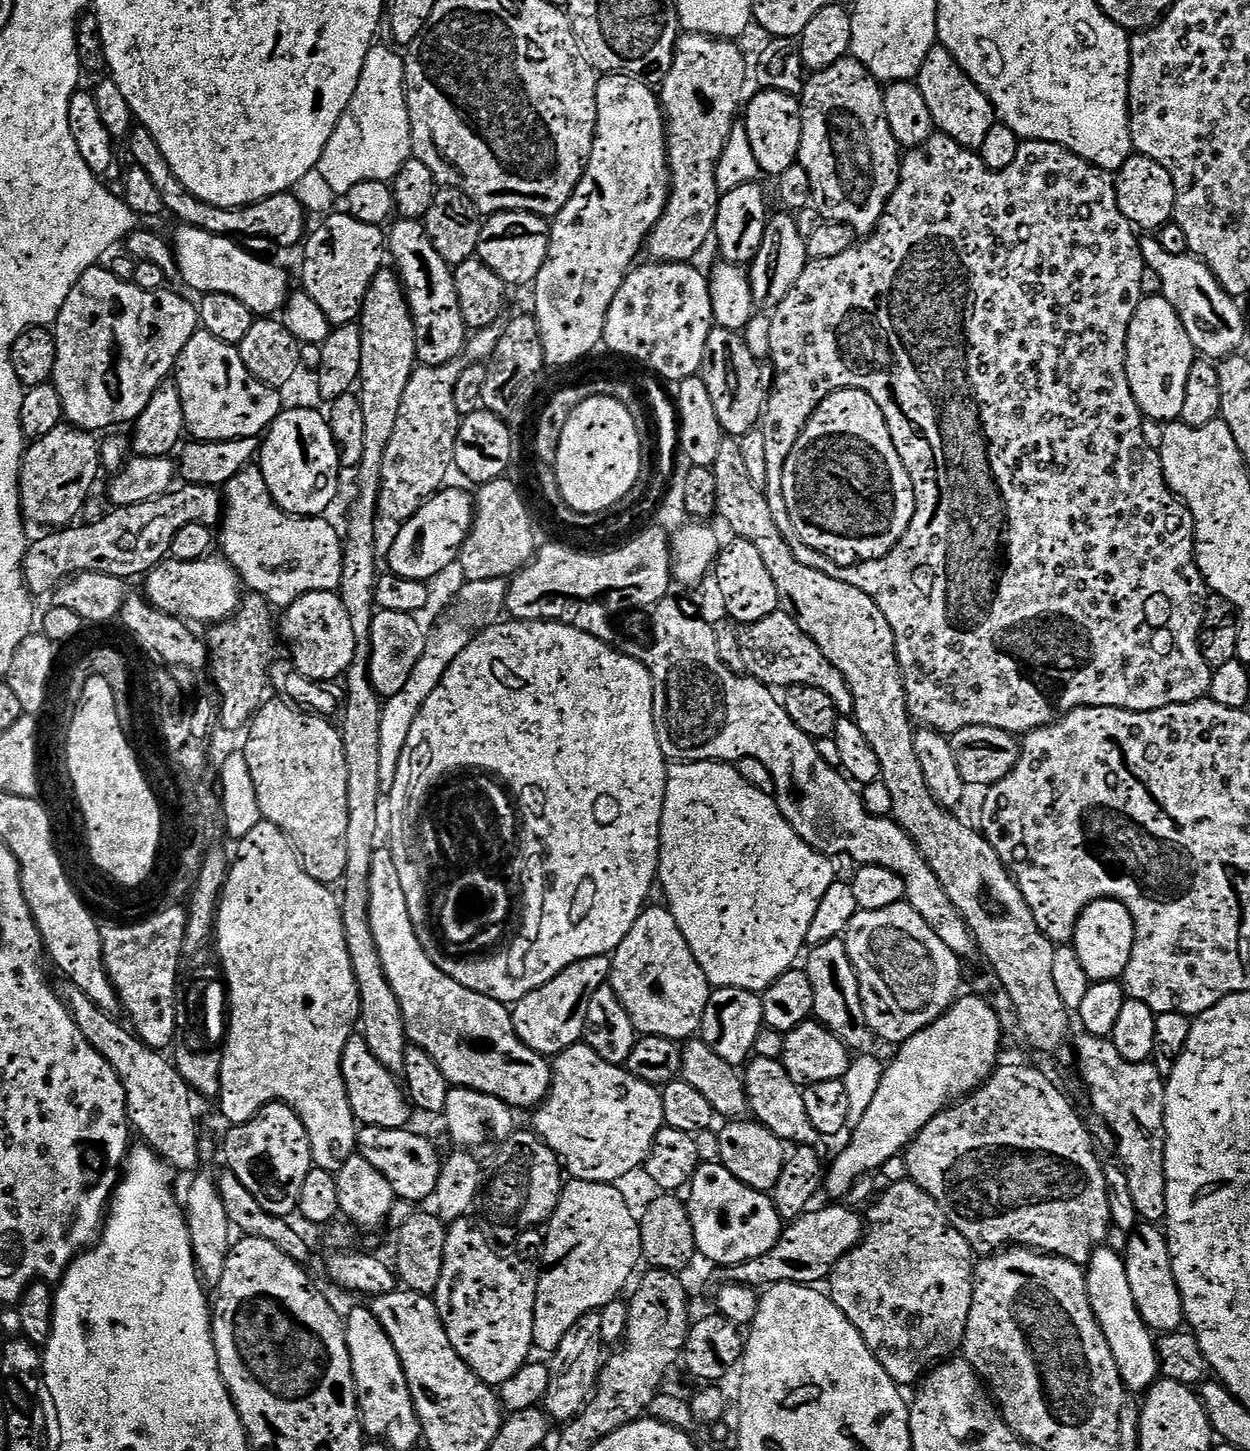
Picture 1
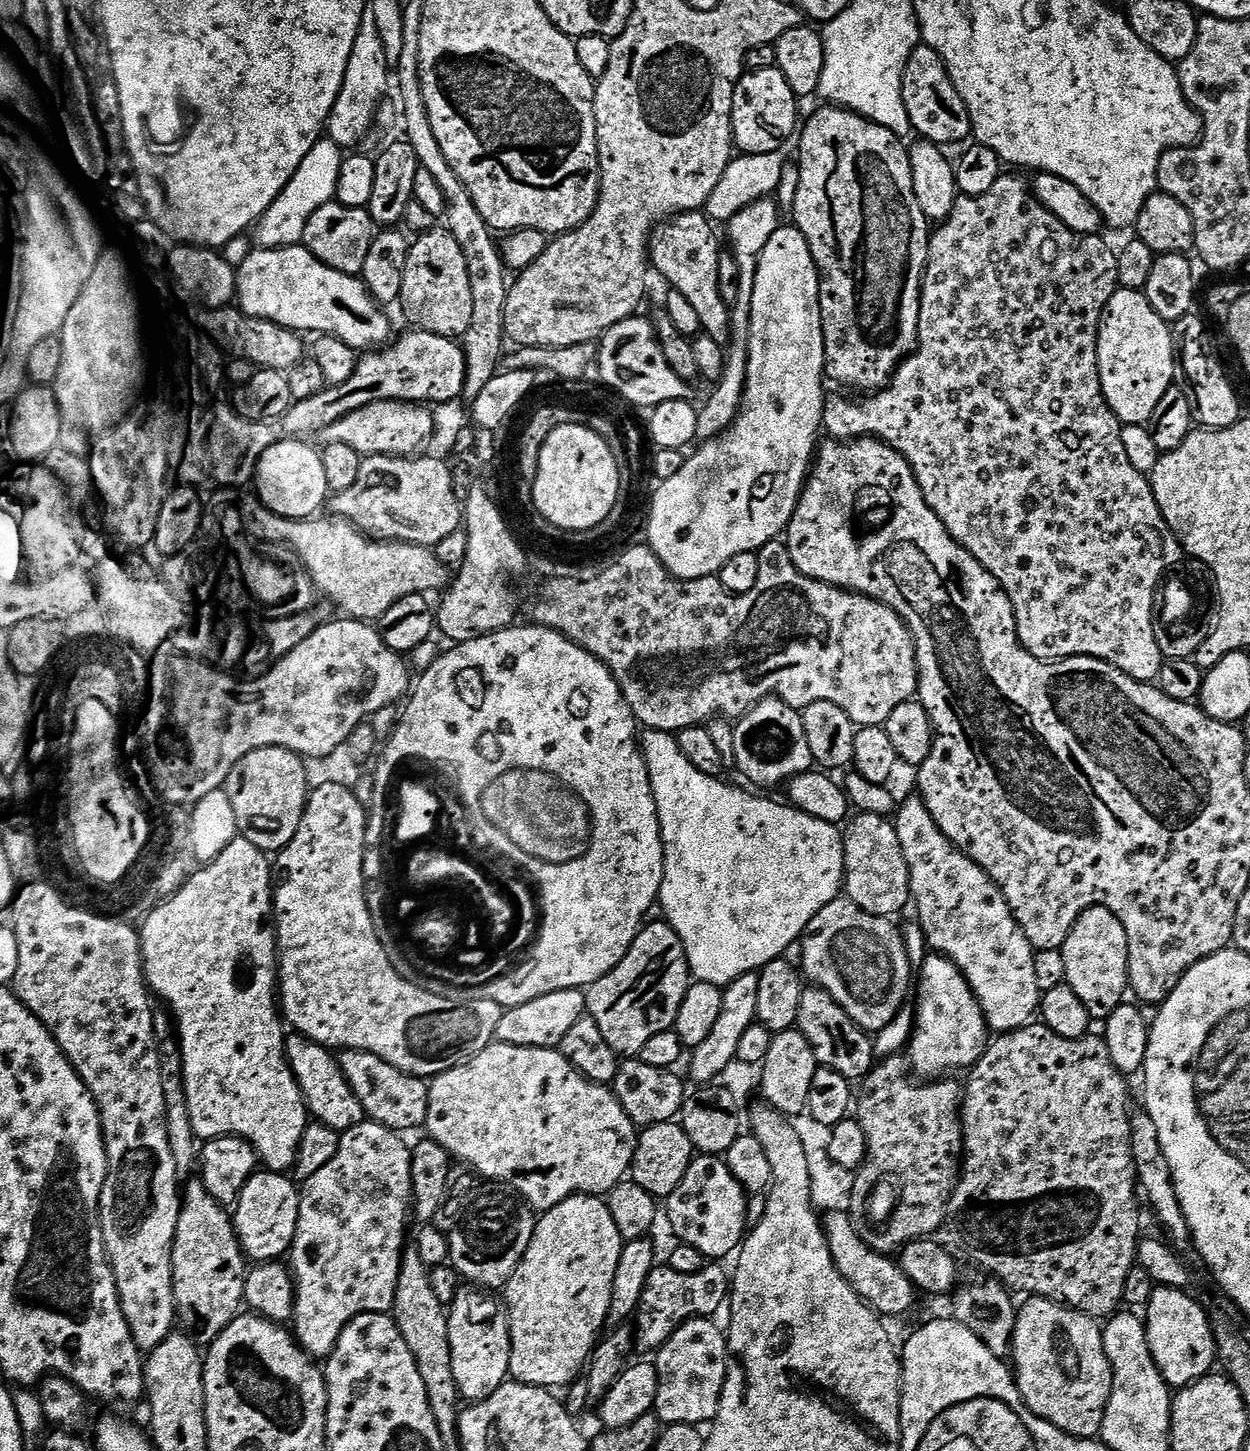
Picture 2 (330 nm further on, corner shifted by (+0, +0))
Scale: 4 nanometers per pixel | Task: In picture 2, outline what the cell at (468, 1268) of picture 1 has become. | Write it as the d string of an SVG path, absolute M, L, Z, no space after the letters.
M478 1291L457 1295L448 1314L453 1374L459 1395L468 1402L492 1396L507 1383L514 1363L514 1332L512 1336L510 1314L496 1299L486 1296L490 1294Z

